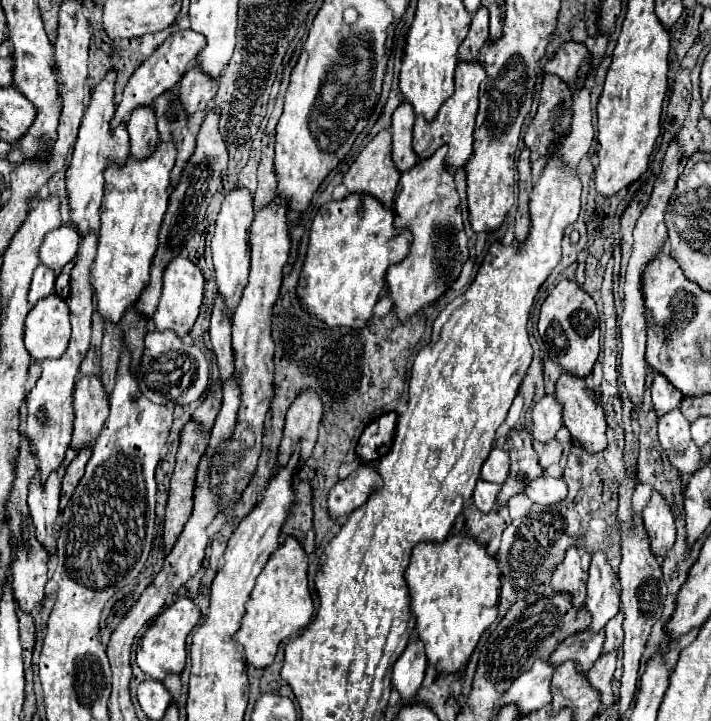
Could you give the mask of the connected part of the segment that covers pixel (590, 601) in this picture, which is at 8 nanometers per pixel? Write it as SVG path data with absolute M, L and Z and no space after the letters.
M597 550L591 558L589 566L589 582L587 582L587 600L585 606L593 614L591 630L601 630L617 612L619 612L619 588L615 582L619 580L617 572L607 562L603 550Z

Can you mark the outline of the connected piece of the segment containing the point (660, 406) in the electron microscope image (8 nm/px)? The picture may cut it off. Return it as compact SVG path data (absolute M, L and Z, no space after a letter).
M655 374L655 378L653 378L651 396L653 396L655 410L659 414L671 412L671 408L679 408L679 402L683 400L683 394L661 374Z

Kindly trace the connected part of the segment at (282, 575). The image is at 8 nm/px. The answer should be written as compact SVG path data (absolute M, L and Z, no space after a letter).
M287 536L275 556L269 558L263 572L259 574L257 584L247 602L247 614L243 616L241 628L235 634L235 640L245 646L247 662L255 668L265 668L273 664L279 644L285 638L295 638L311 622L315 604L309 590L307 566L309 558L307 552L303 552L301 542L293 536Z

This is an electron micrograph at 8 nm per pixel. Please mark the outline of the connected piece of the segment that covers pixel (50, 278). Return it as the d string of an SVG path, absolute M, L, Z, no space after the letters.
M43 264L35 270L33 274L33 282L31 282L31 290L29 290L29 304L35 306L37 300L49 296L55 292L55 272L51 272L49 268L43 268Z

